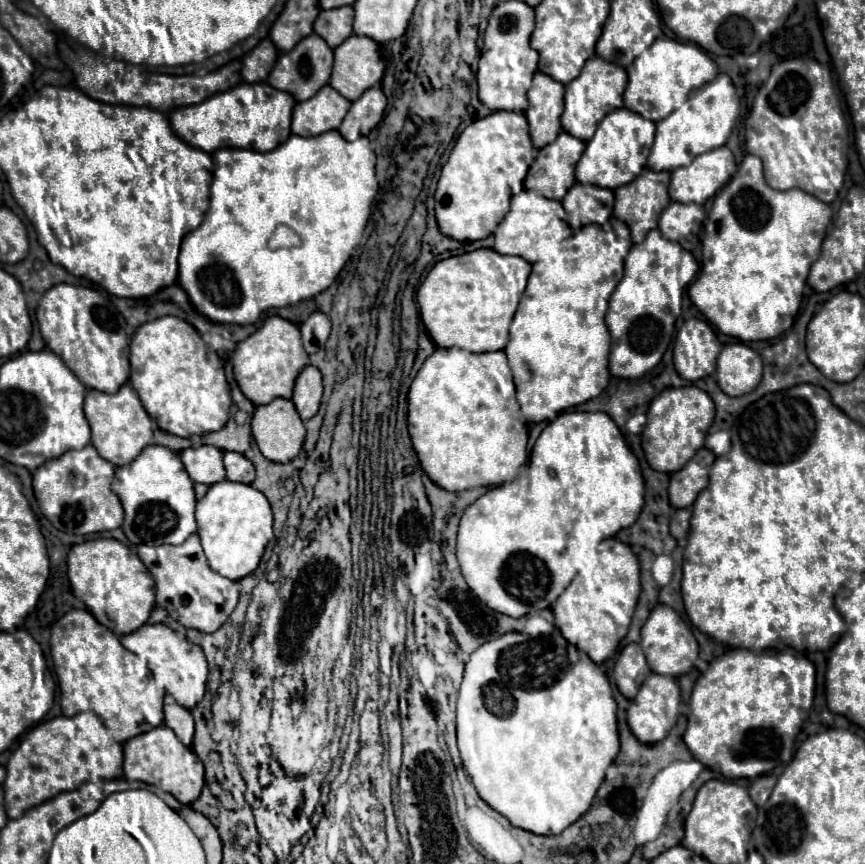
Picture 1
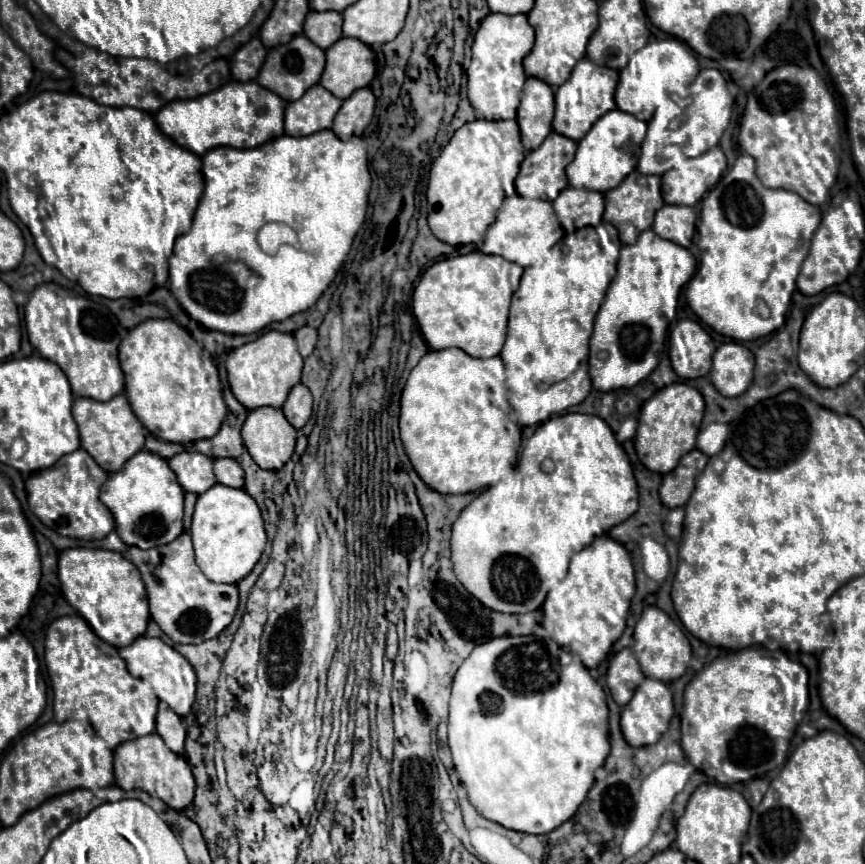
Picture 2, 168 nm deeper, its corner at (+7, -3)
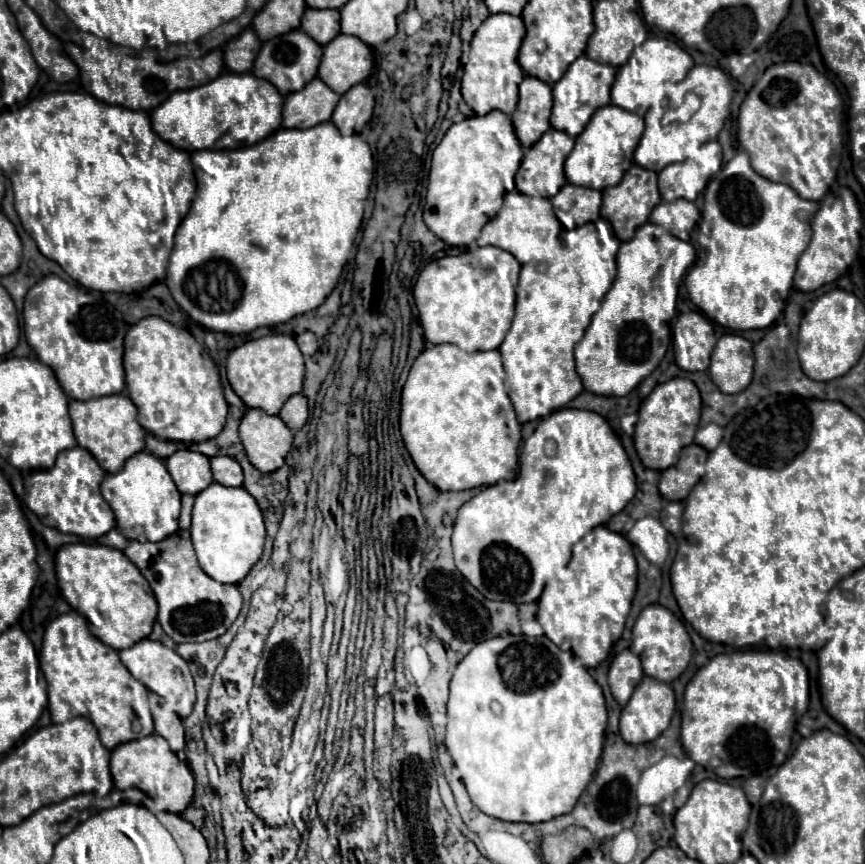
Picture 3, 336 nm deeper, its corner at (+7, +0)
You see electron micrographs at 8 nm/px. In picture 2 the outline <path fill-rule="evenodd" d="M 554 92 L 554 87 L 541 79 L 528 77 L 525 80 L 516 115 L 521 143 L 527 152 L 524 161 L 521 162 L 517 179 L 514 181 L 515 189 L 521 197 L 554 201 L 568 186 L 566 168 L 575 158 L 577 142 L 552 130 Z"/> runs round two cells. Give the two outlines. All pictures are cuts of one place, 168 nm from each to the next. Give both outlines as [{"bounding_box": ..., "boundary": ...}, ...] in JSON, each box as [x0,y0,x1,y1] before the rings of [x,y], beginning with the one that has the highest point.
[{"bounding_box":[516,77,554,153],"boundary":[[[528,77],[525,80],[516,121],[527,153],[539,148],[552,132],[554,92],[554,87],[541,79]]]},{"bounding_box":[515,130,577,201],"boundary":[[[552,130],[539,148],[526,154],[521,162],[520,171],[515,179],[515,189],[521,197],[554,201],[559,193],[568,186],[566,168],[575,158],[577,142]]]}]

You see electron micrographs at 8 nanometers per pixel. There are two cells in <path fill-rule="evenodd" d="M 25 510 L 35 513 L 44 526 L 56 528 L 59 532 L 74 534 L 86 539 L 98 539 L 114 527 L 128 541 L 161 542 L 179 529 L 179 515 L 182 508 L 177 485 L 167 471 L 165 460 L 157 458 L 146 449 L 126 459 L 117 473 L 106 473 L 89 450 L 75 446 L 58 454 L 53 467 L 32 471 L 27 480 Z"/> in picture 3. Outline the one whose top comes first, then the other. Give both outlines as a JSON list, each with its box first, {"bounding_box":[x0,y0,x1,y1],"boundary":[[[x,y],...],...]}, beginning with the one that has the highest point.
[{"bounding_box":[25,445,116,539],"boundary":[[[79,445],[63,450],[58,454],[53,467],[31,472],[25,486],[25,510],[35,513],[44,526],[56,528],[59,532],[98,539],[116,527],[113,510],[100,492],[105,475],[106,471],[89,450]]]},{"bounding_box":[100,449,182,542],"boundary":[[[146,449],[126,459],[117,473],[106,473],[100,492],[113,510],[118,532],[128,541],[161,542],[180,530],[182,492],[170,477],[165,460]]]}]

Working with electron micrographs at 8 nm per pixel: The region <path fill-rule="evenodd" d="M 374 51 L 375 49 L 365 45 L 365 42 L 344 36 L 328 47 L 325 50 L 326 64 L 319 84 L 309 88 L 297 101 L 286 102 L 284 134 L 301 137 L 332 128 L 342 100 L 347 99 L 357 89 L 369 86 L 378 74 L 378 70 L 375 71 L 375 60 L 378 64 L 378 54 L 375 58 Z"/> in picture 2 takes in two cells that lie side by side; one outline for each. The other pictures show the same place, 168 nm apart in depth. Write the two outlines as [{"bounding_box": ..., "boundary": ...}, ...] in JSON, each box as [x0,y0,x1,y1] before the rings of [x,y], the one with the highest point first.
[{"bounding_box":[319,36,378,100],"boundary":[[[341,36],[341,40],[336,41],[325,50],[326,64],[319,84],[341,100],[347,99],[357,89],[369,86],[378,74],[378,70],[375,71],[375,60],[378,64],[378,54],[375,58],[374,51],[375,49],[365,45],[365,42]]]},{"bounding_box":[284,85,342,137],"boundary":[[[313,85],[297,101],[286,102],[284,134],[301,137],[332,128],[341,105],[342,100],[325,87]]]}]

